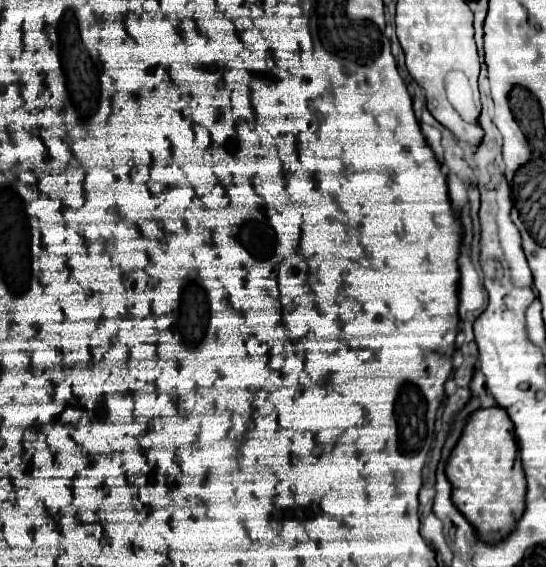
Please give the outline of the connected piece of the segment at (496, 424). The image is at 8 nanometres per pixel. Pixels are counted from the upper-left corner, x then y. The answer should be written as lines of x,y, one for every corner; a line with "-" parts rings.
502,406
474,410
456,442
448,462
446,478
452,484
452,502
480,532
486,542
498,542
508,536
524,512
526,480
518,458
514,424

